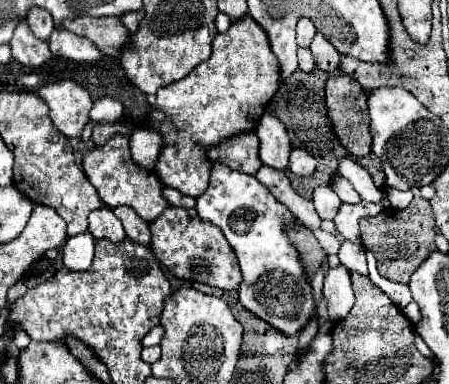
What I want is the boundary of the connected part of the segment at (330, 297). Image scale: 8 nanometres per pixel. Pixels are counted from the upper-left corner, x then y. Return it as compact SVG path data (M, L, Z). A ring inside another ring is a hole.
M344 266L330 268L324 278L324 298L332 322L344 320L354 306L354 292L350 286L350 270Z

